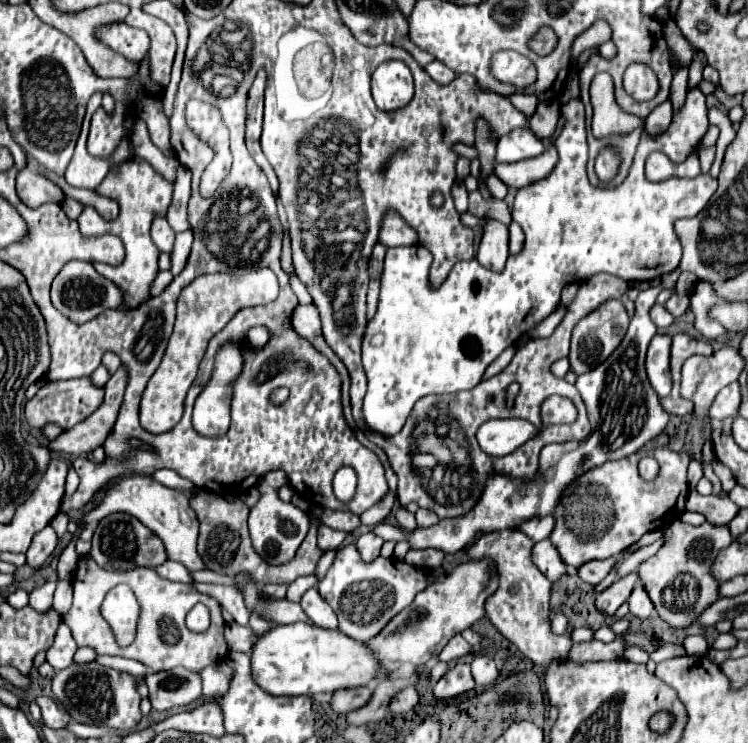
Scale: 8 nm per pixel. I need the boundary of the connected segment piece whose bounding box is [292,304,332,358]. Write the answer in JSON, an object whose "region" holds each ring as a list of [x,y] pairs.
{"region":[[[314,304],[310,306],[296,306],[294,314],[292,314],[292,326],[294,330],[306,338],[320,354],[324,354],[326,358],[332,354],[330,346],[324,342],[322,338],[322,330],[320,330],[320,314],[316,310]]]}

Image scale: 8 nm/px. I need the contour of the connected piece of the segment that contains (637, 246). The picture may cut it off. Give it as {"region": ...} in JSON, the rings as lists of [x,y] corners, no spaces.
{"region":[[[700,88],[688,92],[686,104],[674,116],[670,128],[650,138],[642,132],[642,140],[638,144],[634,162],[630,166],[628,176],[616,188],[594,188],[586,176],[588,162],[588,144],[586,144],[586,124],[584,124],[584,104],[574,98],[562,106],[562,116],[566,120],[560,136],[554,146],[558,150],[558,164],[540,182],[534,182],[526,188],[520,188],[512,206],[512,218],[522,226],[526,234],[524,248],[518,256],[510,256],[504,272],[496,274],[490,270],[480,270],[480,264],[472,258],[468,262],[458,262],[450,276],[438,290],[432,290],[428,284],[428,260],[432,260],[430,252],[424,246],[396,246],[388,248],[384,258],[384,270],[380,278],[380,298],[374,318],[366,326],[366,334],[362,338],[362,366],[368,378],[368,392],[364,398],[364,418],[368,426],[382,434],[394,436],[402,430],[412,406],[418,398],[428,394],[450,394],[460,390],[470,390],[482,380],[484,370],[496,360],[508,346],[530,340],[524,336],[534,324],[550,316],[560,304],[568,306],[568,302],[576,294],[576,284],[566,286],[568,282],[582,282],[592,274],[606,272],[614,274],[628,282],[652,280],[656,276],[668,274],[678,268],[682,258],[682,244],[674,232],[674,222],[680,218],[696,216],[710,200],[716,190],[690,190],[690,188],[664,188],[662,182],[650,182],[644,176],[644,160],[652,152],[662,152],[670,160],[684,162],[700,144],[702,136],[708,130],[706,116],[706,96]]]}

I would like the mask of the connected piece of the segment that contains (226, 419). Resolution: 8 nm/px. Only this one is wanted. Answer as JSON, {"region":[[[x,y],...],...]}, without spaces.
{"region":[[[226,344],[216,356],[216,368],[214,368],[212,380],[202,390],[202,394],[196,398],[194,416],[192,416],[196,432],[200,432],[204,436],[222,436],[222,434],[226,434],[226,430],[230,426],[232,382],[238,378],[240,372],[242,372],[242,348],[238,344]]]}

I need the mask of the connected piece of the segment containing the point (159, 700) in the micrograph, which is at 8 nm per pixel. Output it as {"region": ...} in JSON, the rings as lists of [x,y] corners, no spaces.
{"region":[[[182,666],[146,676],[146,684],[150,688],[152,708],[160,712],[170,710],[174,706],[188,706],[204,696],[200,672],[186,670]]]}

